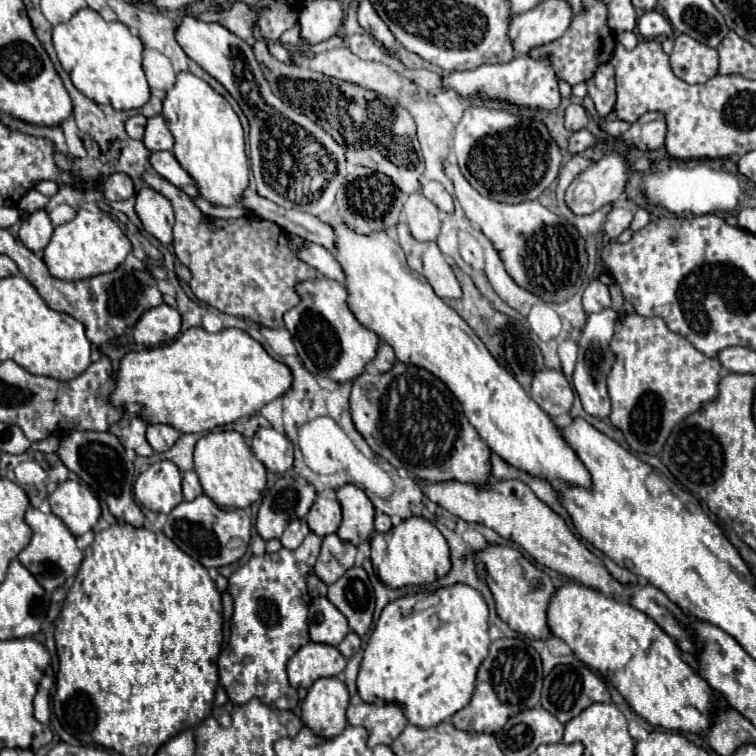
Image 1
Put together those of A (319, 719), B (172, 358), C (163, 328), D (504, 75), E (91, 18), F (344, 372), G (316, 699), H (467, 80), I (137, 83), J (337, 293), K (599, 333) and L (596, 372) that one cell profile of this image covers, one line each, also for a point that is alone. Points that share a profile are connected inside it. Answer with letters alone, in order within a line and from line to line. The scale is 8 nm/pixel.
A G
B
C
D H
E I
F J
K L

